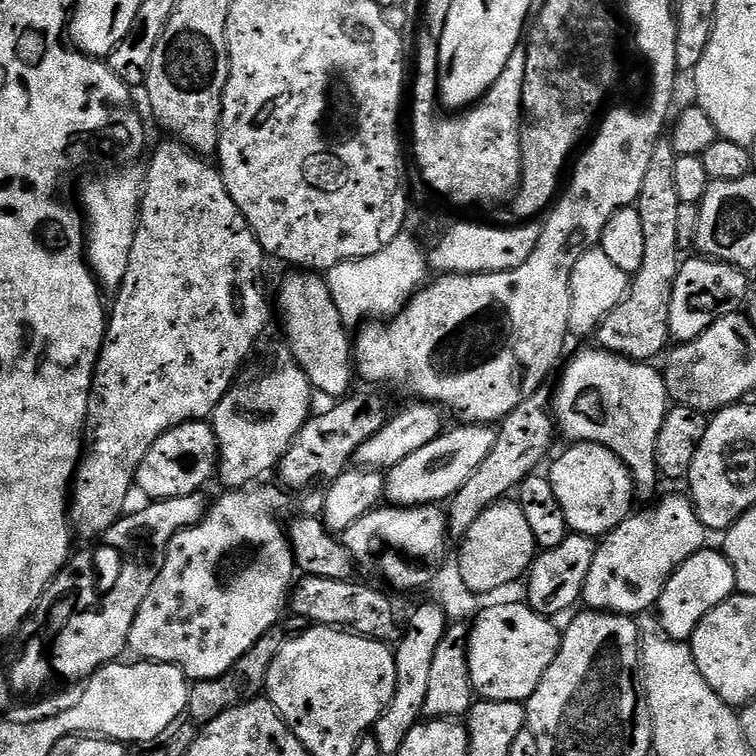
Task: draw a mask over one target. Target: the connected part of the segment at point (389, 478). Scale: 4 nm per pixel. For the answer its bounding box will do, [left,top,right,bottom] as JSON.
[384,424,497,508]

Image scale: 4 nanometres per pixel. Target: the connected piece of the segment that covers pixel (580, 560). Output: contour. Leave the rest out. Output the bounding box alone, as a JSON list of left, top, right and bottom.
[526,534,598,618]

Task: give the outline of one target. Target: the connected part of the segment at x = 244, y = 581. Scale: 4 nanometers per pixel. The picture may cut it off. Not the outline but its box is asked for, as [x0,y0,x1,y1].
[128,487,298,682]

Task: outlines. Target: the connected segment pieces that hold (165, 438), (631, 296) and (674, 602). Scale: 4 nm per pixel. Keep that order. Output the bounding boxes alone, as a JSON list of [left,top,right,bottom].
[[134,420,220,501],[594,139,682,361],[658,550,736,634]]

